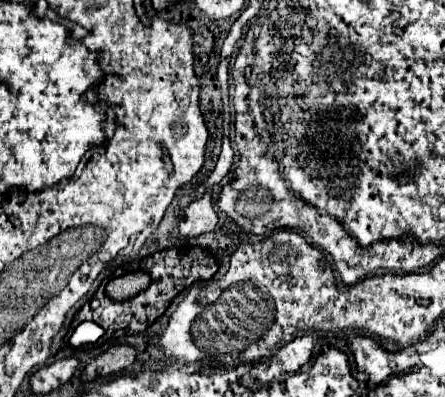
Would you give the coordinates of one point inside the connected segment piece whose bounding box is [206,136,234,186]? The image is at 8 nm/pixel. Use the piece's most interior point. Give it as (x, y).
(226, 156)

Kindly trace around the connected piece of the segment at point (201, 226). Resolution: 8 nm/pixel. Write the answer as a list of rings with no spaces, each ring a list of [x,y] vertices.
[[[208,190],[200,200],[194,200],[186,210],[184,216],[178,224],[180,234],[194,238],[206,232],[212,232],[218,224],[218,214],[214,210],[214,202],[212,202],[212,192]]]

